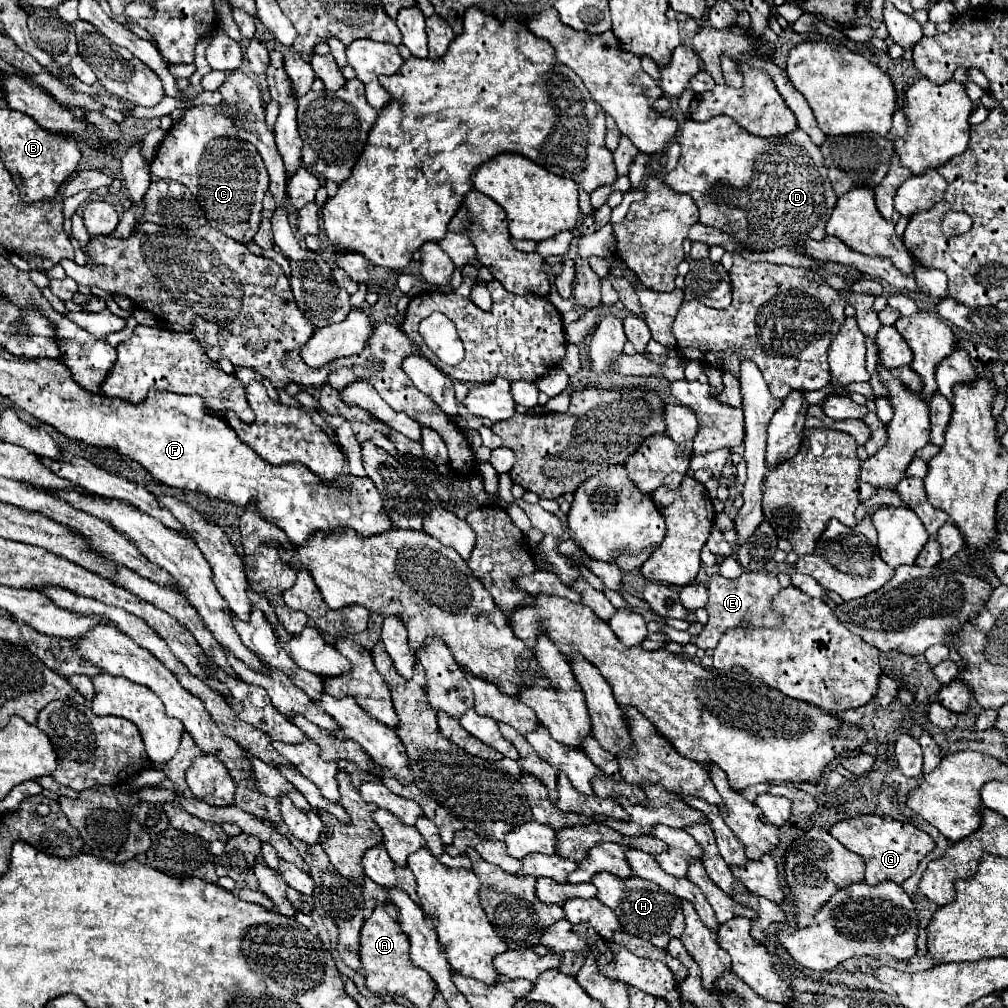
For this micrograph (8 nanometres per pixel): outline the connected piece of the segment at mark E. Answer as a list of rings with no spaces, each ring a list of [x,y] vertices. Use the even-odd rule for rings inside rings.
[[[743,572],[737,580],[727,580],[719,574],[711,574],[707,578],[707,592],[709,592],[709,602],[707,602],[707,612],[709,612],[709,622],[703,626],[701,634],[697,636],[695,646],[703,650],[711,650],[717,646],[719,638],[723,636],[725,630],[733,628],[775,628],[783,624],[783,618],[773,610],[773,598],[781,590],[781,584],[773,572]]]

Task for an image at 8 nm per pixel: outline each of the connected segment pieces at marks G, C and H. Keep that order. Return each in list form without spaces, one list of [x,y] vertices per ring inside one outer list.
[[[865,814],[865,816],[853,816],[841,822],[835,822],[829,828],[829,834],[835,836],[847,850],[859,854],[865,860],[865,882],[867,884],[879,884],[883,880],[891,880],[891,882],[905,882],[915,870],[917,864],[935,848],[933,838],[911,826],[911,824],[903,824],[903,822],[895,822],[889,818],[881,818],[875,814]]]
[[[225,102],[217,106],[195,106],[165,134],[151,162],[151,174],[155,178],[183,182],[201,204],[213,228],[233,240],[247,242],[261,222],[261,202],[269,188],[269,174],[257,148],[237,136],[237,124],[227,114]]]
[[[609,872],[595,874],[591,884],[597,888],[597,898],[617,914],[625,932],[633,936],[641,936],[653,942],[653,946],[657,948],[667,948],[669,938],[681,936],[685,924],[683,924],[683,912],[681,912],[679,898],[661,890],[657,884],[643,880],[639,876],[615,878]]]

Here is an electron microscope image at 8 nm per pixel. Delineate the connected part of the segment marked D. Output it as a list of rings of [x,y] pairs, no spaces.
[[[715,116],[715,118],[705,120],[705,122],[685,120],[677,142],[681,144],[681,156],[679,156],[677,168],[665,176],[665,182],[675,192],[685,192],[693,198],[693,202],[699,208],[699,222],[701,224],[729,234],[735,240],[737,246],[745,246],[745,250],[749,250],[749,252],[767,252],[767,250],[775,250],[775,248],[793,248],[793,244],[799,244],[799,242],[805,242],[805,240],[823,240],[827,236],[825,224],[827,224],[827,218],[831,218],[831,212],[837,204],[837,196],[835,196],[835,192],[831,188],[831,182],[827,178],[827,170],[823,166],[821,152],[817,150],[817,146],[811,142],[811,138],[803,130],[795,130],[793,134],[787,134],[787,138],[757,138],[757,136],[741,130],[741,126],[737,126],[737,122],[733,118]]]

